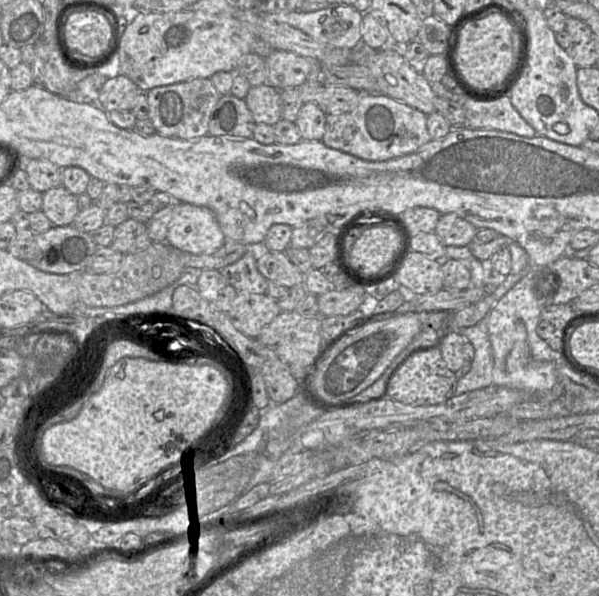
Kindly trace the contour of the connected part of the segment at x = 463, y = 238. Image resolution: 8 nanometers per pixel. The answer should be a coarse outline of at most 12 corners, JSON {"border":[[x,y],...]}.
{"border":[[441,215],[434,233],[445,246],[468,247],[477,229]]}

